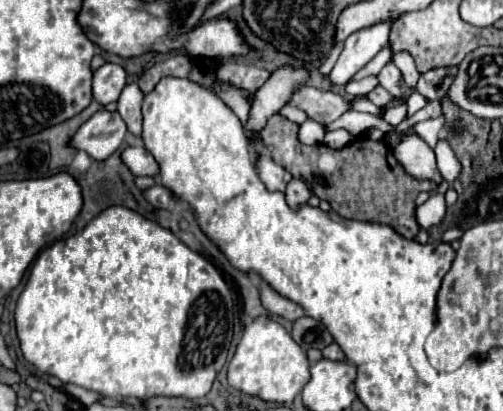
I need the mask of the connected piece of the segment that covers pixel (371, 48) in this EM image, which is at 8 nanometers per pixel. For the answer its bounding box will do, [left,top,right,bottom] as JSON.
[327,21,393,85]

